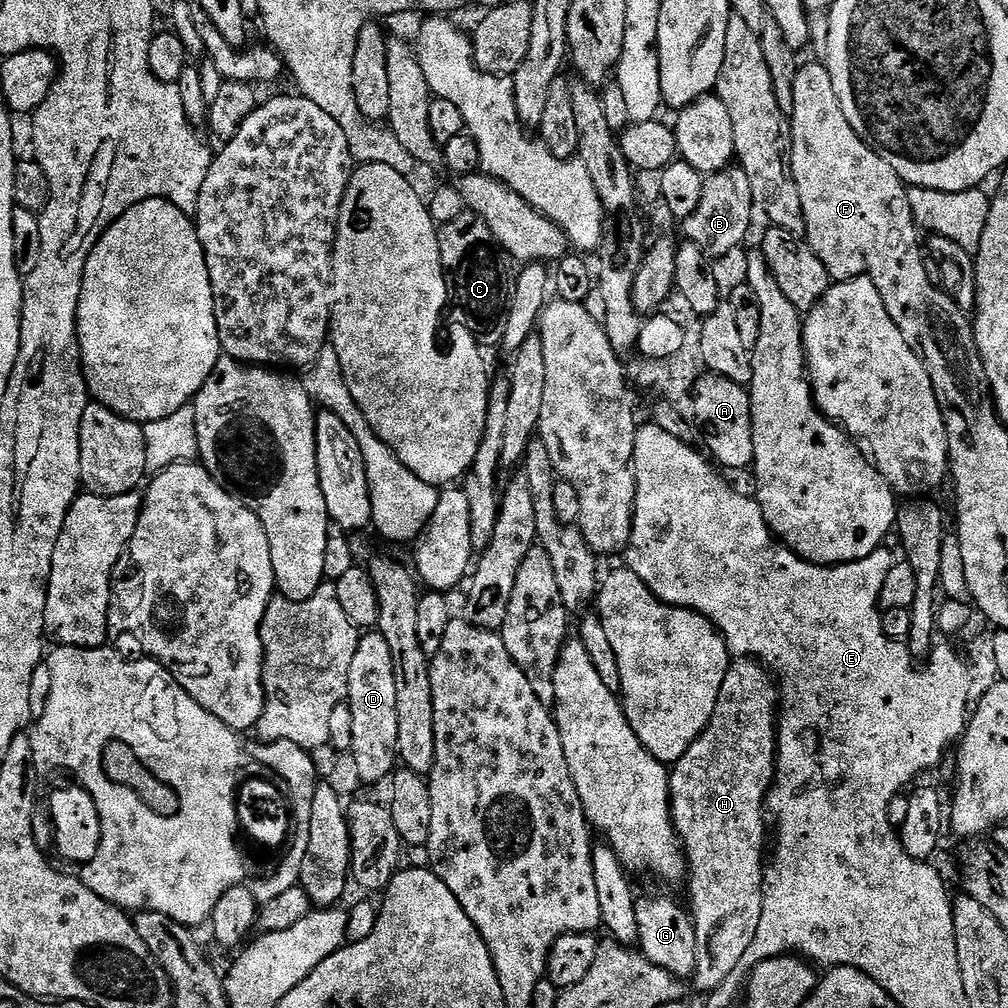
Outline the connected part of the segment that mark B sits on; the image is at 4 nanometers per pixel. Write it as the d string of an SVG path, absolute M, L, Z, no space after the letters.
M734 164L705 177L702 202L699 203L698 210L681 223L680 228L683 228L684 238L689 243L696 244L705 256L715 260L728 255L743 242L752 224L752 214L754 216L755 212L750 180L746 172L740 169L739 165Z

